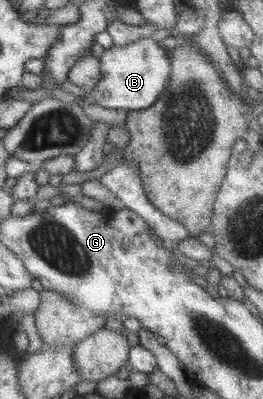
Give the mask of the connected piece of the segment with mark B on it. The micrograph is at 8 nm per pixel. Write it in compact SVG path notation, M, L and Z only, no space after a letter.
M144 38L125 46L114 46L101 56L102 79L97 89L88 91L69 79L62 87L77 100L88 104L100 104L114 109L145 110L152 107L165 93L174 67L171 51L162 42Z

